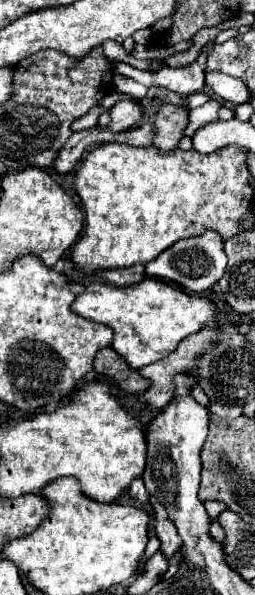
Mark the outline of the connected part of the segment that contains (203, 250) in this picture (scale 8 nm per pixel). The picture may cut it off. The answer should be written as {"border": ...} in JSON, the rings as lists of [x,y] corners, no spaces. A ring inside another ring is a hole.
{"border":[[[207,233],[207,235],[177,241],[175,245],[165,249],[161,255],[157,255],[153,261],[149,261],[145,265],[145,271],[149,277],[179,283],[181,287],[185,287],[191,293],[203,293],[221,279],[225,265],[227,265],[227,259],[225,259],[221,237],[217,233]]]}

